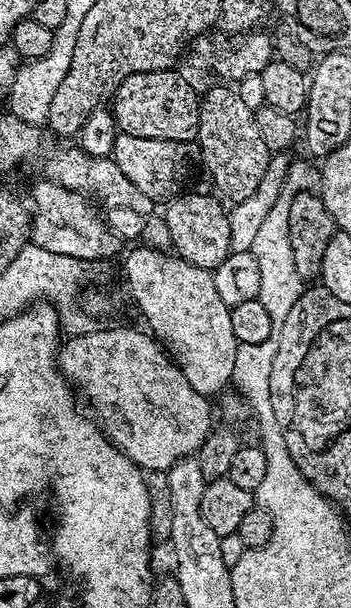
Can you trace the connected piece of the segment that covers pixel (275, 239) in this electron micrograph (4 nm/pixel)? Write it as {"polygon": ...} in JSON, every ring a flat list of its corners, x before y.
{"polygon":[[293,160,285,177,284,189,274,207,267,212,266,219,260,224,259,232,254,238,251,253,258,259,258,275,262,279,258,300,270,315,273,326,279,327,290,315,290,307,298,303,298,299,306,288,306,282,298,275,298,267,294,267,294,250,290,247,290,203,295,193,313,192,320,184,320,170,311,160]]}

